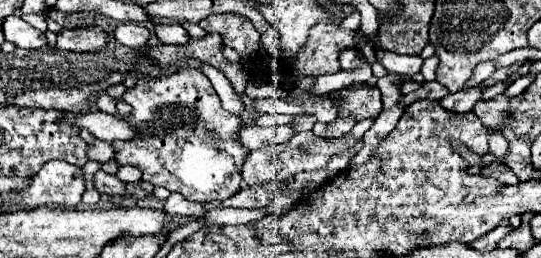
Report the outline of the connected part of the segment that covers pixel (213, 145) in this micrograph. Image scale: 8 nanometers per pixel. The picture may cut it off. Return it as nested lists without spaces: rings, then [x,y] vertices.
[[[182,66],[176,74],[164,76],[158,80],[142,78],[136,82],[132,90],[128,90],[122,100],[132,106],[132,112],[126,120],[136,126],[138,138],[134,142],[112,142],[116,150],[116,160],[124,164],[138,166],[142,170],[142,180],[154,186],[164,186],[170,192],[180,192],[184,198],[192,202],[210,202],[210,200],[226,200],[240,190],[242,182],[242,164],[246,160],[246,150],[238,142],[238,130],[242,128],[242,120],[230,112],[226,112],[220,104],[218,94],[214,92],[210,80],[192,66]]]

